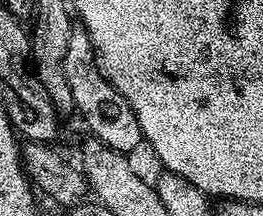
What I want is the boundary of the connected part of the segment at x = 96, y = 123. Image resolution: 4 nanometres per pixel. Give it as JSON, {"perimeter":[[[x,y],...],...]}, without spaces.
{"perimeter":[[[81,27],[72,28],[69,47],[65,51],[65,79],[69,79],[69,91],[73,91],[73,103],[78,116],[83,116],[87,129],[94,140],[107,145],[113,151],[131,155],[138,145],[144,144],[141,123],[137,123],[137,115],[133,107],[105,79],[105,75],[97,67],[95,52],[87,38],[87,32]]]}

